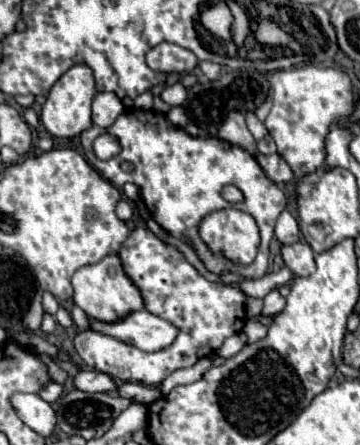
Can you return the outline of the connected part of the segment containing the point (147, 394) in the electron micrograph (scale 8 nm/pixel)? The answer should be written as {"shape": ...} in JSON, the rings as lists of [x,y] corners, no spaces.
{"shape":[[[123,384],[123,386],[119,386],[119,394],[129,400],[135,400],[135,402],[153,402],[161,396],[161,390],[149,388],[143,384]]]}

